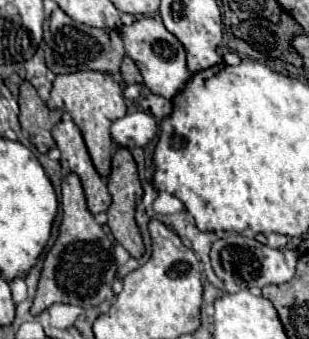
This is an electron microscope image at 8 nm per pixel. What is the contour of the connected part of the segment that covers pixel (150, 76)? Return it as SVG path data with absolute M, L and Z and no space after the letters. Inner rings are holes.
M140 17L130 27L122 27L120 37L124 41L126 55L136 63L136 67L140 69L140 73L144 77L144 85L154 95L162 95L166 99L172 99L178 93L178 89L182 89L184 81L188 81L190 73L188 73L188 67L186 67L184 47L154 17Z

